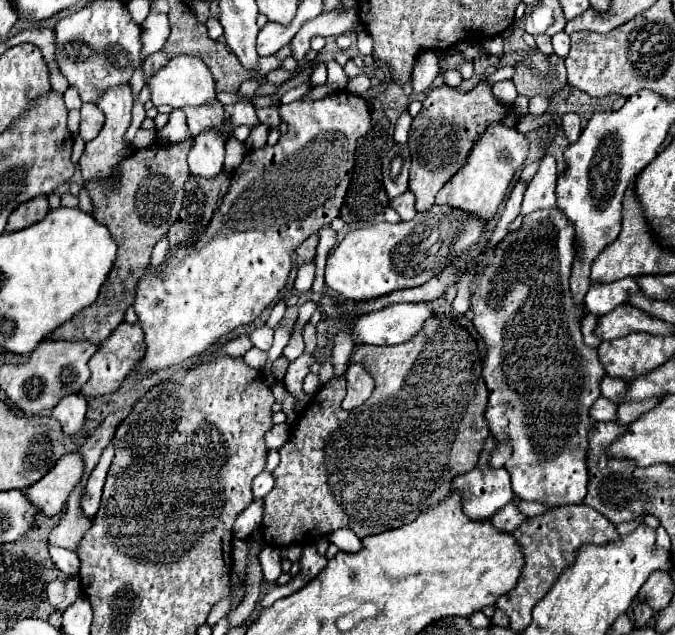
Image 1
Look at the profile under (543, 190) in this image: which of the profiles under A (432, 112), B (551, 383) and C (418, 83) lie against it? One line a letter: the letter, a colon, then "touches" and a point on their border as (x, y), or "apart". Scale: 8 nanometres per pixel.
A: apart
B: touches (540, 209)
C: apart

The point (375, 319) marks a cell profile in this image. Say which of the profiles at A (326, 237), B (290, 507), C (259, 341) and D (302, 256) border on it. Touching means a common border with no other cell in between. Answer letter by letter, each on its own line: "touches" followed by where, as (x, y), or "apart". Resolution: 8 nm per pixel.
A: apart
B: touches (398, 343)
C: apart
D: apart

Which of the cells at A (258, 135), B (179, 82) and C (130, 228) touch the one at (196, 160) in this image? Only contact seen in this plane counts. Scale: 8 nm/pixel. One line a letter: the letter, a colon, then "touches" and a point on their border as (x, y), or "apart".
A: apart
B: apart
C: touches (187, 156)

